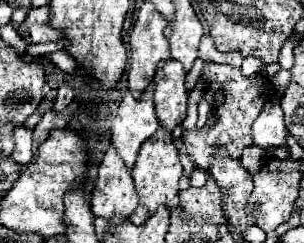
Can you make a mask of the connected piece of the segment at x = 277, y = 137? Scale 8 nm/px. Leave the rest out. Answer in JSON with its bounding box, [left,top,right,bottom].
[252,98,288,150]

